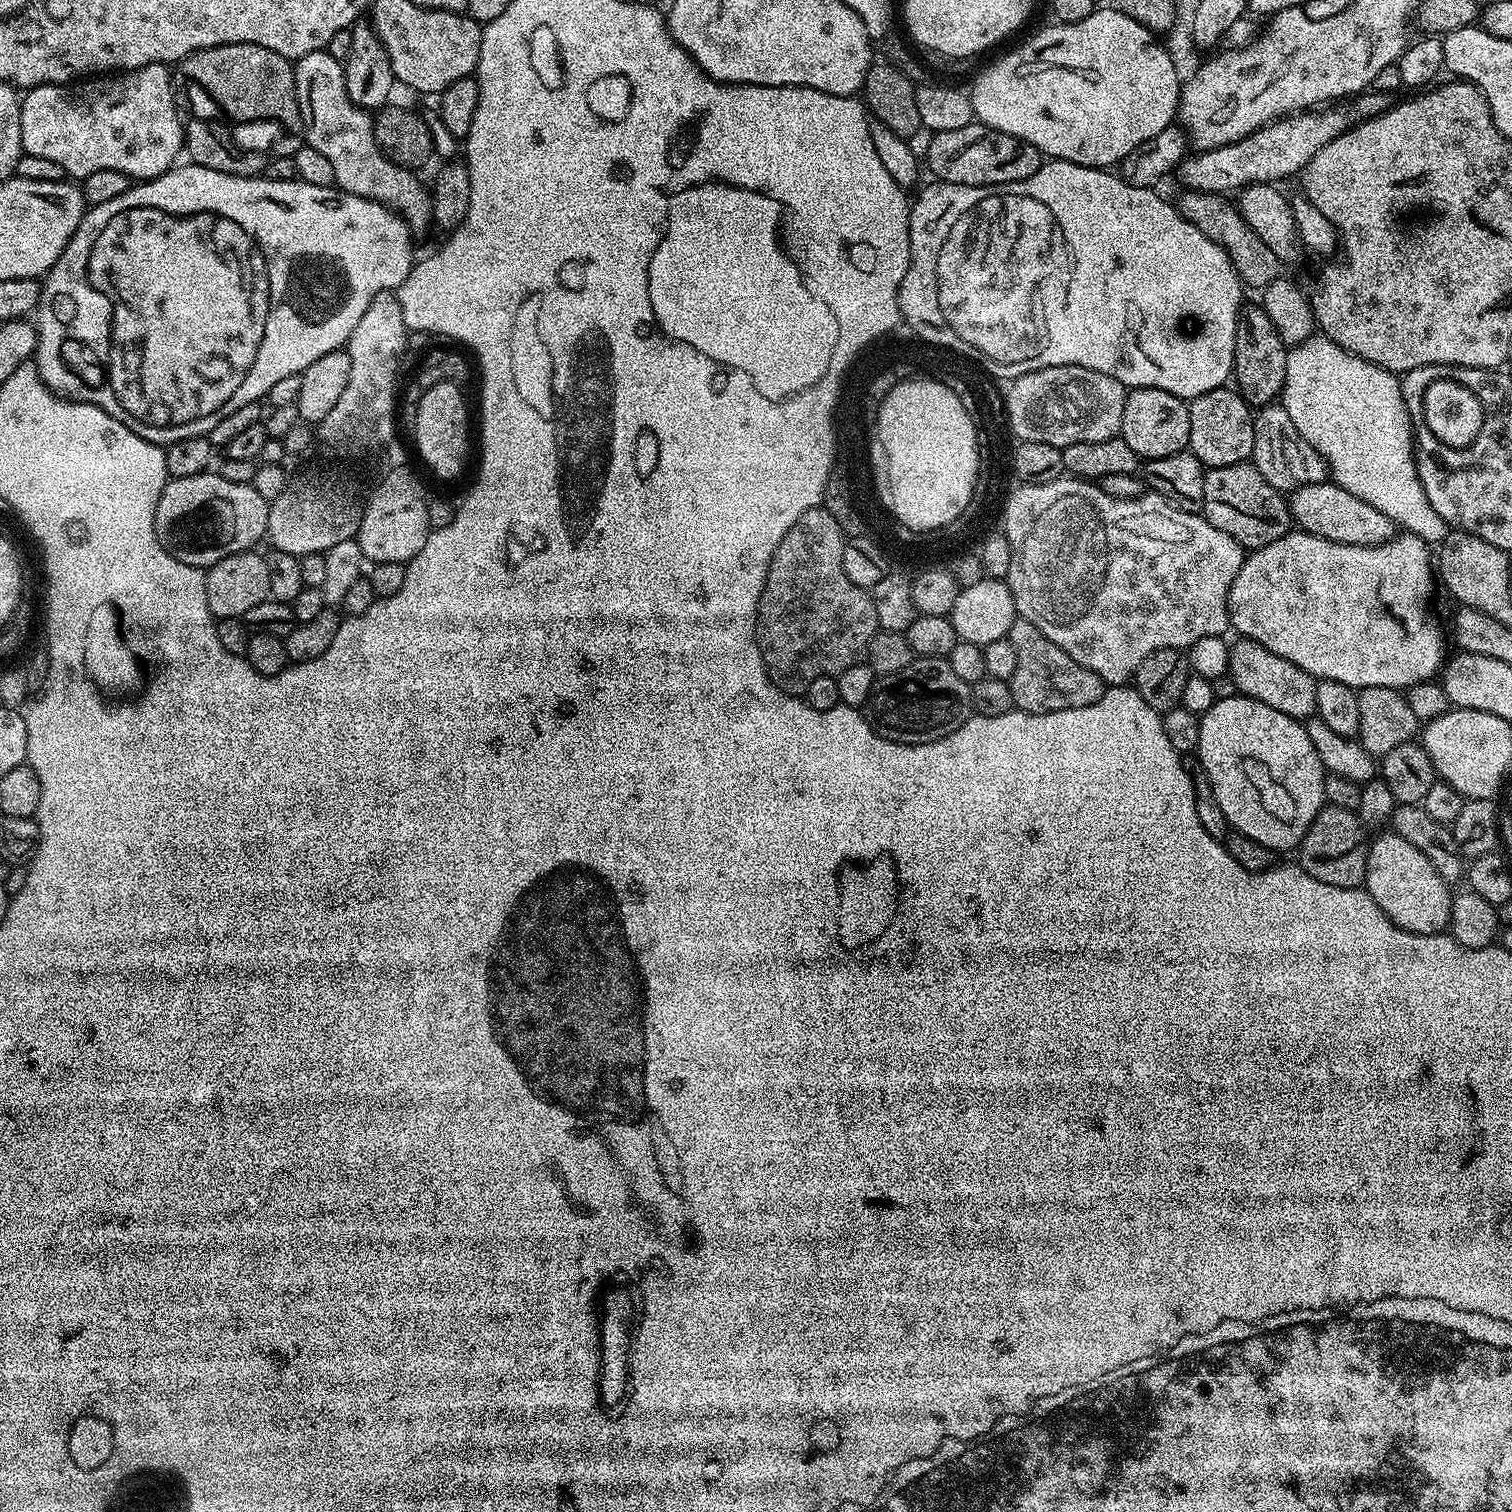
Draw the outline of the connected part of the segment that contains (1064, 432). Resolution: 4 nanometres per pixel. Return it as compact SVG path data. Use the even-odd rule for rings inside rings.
M1077 364L1050 366L1017 376L1018 386L1044 386L1044 412L1048 422L1044 428L1054 428L1054 447L1063 450L1074 442L1106 442L1120 436L1122 410L1126 389L1114 378L1098 370L1083 368Z

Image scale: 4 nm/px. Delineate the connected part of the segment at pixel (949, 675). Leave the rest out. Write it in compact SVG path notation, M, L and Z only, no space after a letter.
M921 656L901 672L885 675L873 691L871 708L876 731L895 744L925 744L948 736L974 712L971 687L939 656Z

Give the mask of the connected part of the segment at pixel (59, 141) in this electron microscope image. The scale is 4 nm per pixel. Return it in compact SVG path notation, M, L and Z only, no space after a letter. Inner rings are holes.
M147 64L113 75L116 76L113 80L88 78L71 86L43 84L40 88L31 89L20 105L25 153L58 162L64 173L72 178L83 178L98 170L118 170L136 182L153 180L181 159L180 152L182 156L185 147L186 124L182 116L180 120L180 112L176 109L172 76L168 72L171 71L167 64Z

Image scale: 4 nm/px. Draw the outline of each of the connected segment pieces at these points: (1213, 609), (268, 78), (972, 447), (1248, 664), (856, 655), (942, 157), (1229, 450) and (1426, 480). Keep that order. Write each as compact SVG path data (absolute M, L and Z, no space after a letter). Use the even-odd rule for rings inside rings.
M1061 478L1054 482L1046 482L1045 484L1024 484L1020 487L1013 487L1005 502L1004 516L1006 538L1010 542L1010 570L1006 577L1006 583L1009 590L1012 591L1014 598L1014 606L1016 607L1016 615L1019 619L1026 622L1034 622L1034 626L1038 626L1038 630L1042 630L1042 634L1046 634L1046 638L1050 638L1050 642L1054 642L1054 646L1062 646L1062 650L1066 650L1066 654L1070 654L1070 658L1074 658L1074 662L1078 662L1078 666L1086 666L1086 670L1094 670L1094 674L1098 674L1098 678L1104 680L1108 686L1124 686L1135 677L1138 666L1142 666L1142 662L1146 658L1150 658L1150 654L1155 652L1157 648L1179 648L1186 650L1194 642L1198 642L1198 638L1206 638L1207 636L1224 636L1230 628L1228 619L1228 595L1230 594L1230 586L1234 582L1234 578L1238 578L1238 570L1245 562L1245 549L1240 547L1238 542L1234 542L1234 538L1230 538L1230 534L1222 534L1222 530L1218 530L1218 526L1214 526L1210 521L1204 519L1203 515L1195 512L1184 512L1181 508L1176 508L1168 500L1163 500L1157 492L1148 490L1143 495L1134 497L1132 500L1123 500L1122 498L1111 497L1106 494L1095 483L1087 480L1076 478L1076 492L1072 492L1072 478Z
M223 44L203 48L179 61L178 76L181 81L190 80L182 82L186 100L194 100L194 110L190 114L198 114L204 122L204 148L196 148L196 144L186 145L191 163L231 176L255 177L263 173L264 167L274 162L274 158L293 157L299 148L305 147L304 119L296 97L296 70L293 61L282 54L257 44ZM190 64L204 64L192 66L194 78L186 78L190 76Z
M904 379L897 382L889 396L881 402L874 423L874 430L880 436L882 456L886 461L890 512L896 524L904 524L918 533L934 531L935 528L954 522L971 502L976 476L979 474L979 446L966 407L962 406L954 390L948 389L940 381Z
M1243 638L1237 641L1230 647L1228 676L1236 683L1235 691L1239 695L1266 702L1266 706L1274 706L1274 710L1282 710L1282 714L1301 722L1316 716L1317 677L1294 666L1294 662L1266 650L1266 646L1258 642Z
M817 506L800 513L798 522L794 522L794 526L790 526L786 538L782 538L782 542L770 562L768 577L760 595L760 605L756 611L756 635L760 641L760 653L764 659L764 668L767 670L768 676L773 684L777 688L781 688L783 692L804 694L807 693L810 682L814 678L818 678L819 676L839 676L842 670L846 670L850 665L857 663L867 653L870 642L876 637L880 623L878 622L878 614L874 614L872 593L867 588L855 588L850 582L850 578L846 578L846 570L842 566L842 554L844 553L845 543L846 535L840 528L838 522L834 520L827 509L823 506Z
M973 122L962 126L962 130L950 130L949 132L937 132L931 137L932 141L928 144L928 164L926 160L926 168L933 172L935 179L937 181L943 182L945 184L961 184L962 186L974 186L975 188L989 188L995 184L1009 184L1010 182L1022 182L1022 178L1030 178L1030 174L1034 174L1040 169L1042 163L1042 153L1037 150L1034 146L1030 146L1030 142L1025 140L1019 140L1014 138L1010 134L1002 134L998 130L993 128L987 128L984 124L979 122Z
M1235 387L1215 388L1206 394L1196 396L1188 404L1188 413L1190 414L1188 448L1204 464L1205 469L1242 464L1251 457L1254 450L1254 412Z
M1414 444L1414 447L1416 450L1416 473L1422 482L1422 490L1426 490L1426 498L1430 498L1430 506L1434 506L1434 511L1449 526L1461 532L1474 534L1483 540L1490 538L1490 532L1494 534L1496 530L1500 530L1500 522L1494 522L1494 518L1490 518L1490 514L1486 514L1486 508L1484 508L1484 518L1472 518L1474 514L1466 514L1466 510L1474 510L1470 506L1478 506L1478 500L1474 498L1476 492L1484 496L1484 504L1486 504L1486 498L1488 498L1486 492L1490 492L1488 488L1492 484L1492 482L1488 482L1488 478L1490 478L1490 472L1492 472L1492 476L1496 476L1496 470L1494 470L1496 464L1490 464L1490 460L1488 460L1488 472L1476 472L1476 470L1470 472L1470 468L1464 468L1464 464L1468 464L1468 462L1460 462L1460 468L1458 468L1458 462L1448 464L1442 456L1434 454L1434 446L1430 446L1432 450L1424 450L1422 444Z

